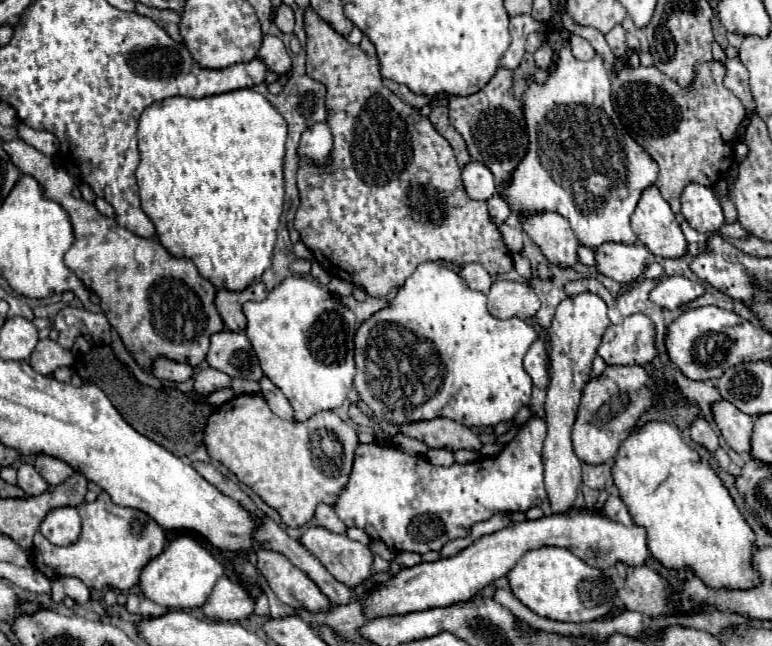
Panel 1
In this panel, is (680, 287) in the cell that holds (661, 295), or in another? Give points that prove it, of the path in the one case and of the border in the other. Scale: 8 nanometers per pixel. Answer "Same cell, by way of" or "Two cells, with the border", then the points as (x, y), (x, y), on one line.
Same cell, by way of (668, 286)

